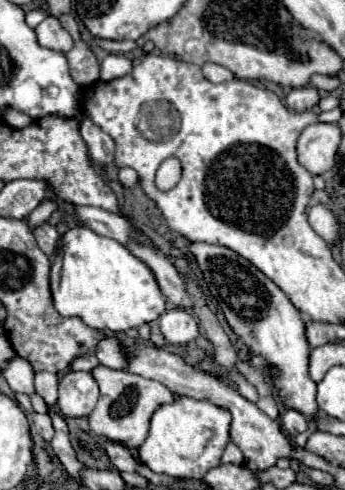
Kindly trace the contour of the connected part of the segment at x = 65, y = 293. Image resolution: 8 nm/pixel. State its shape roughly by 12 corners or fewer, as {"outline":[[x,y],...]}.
{"outline":[[87,227],[61,237],[63,317],[125,333],[165,311],[149,267]]}

